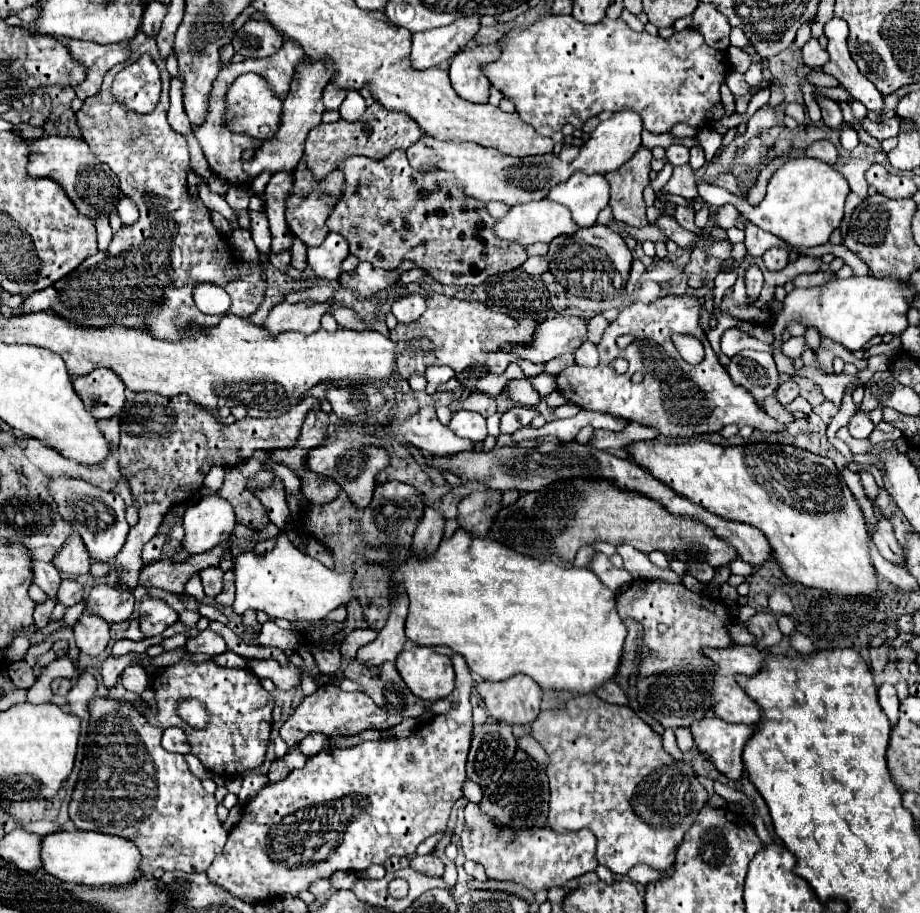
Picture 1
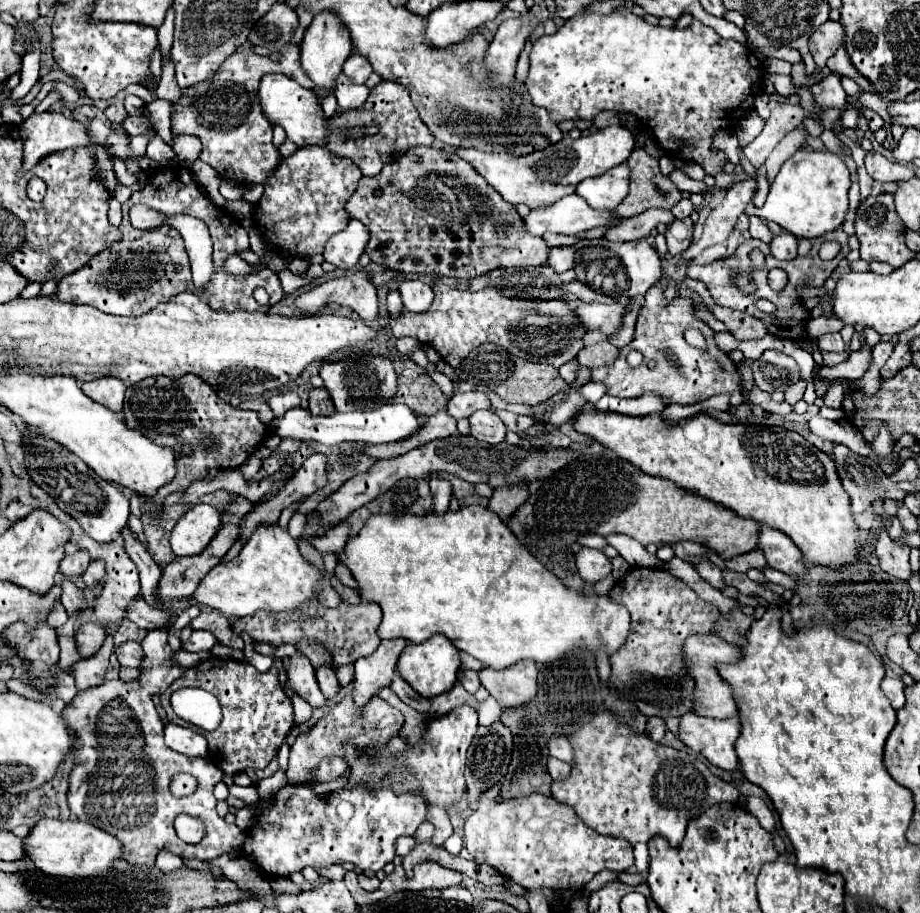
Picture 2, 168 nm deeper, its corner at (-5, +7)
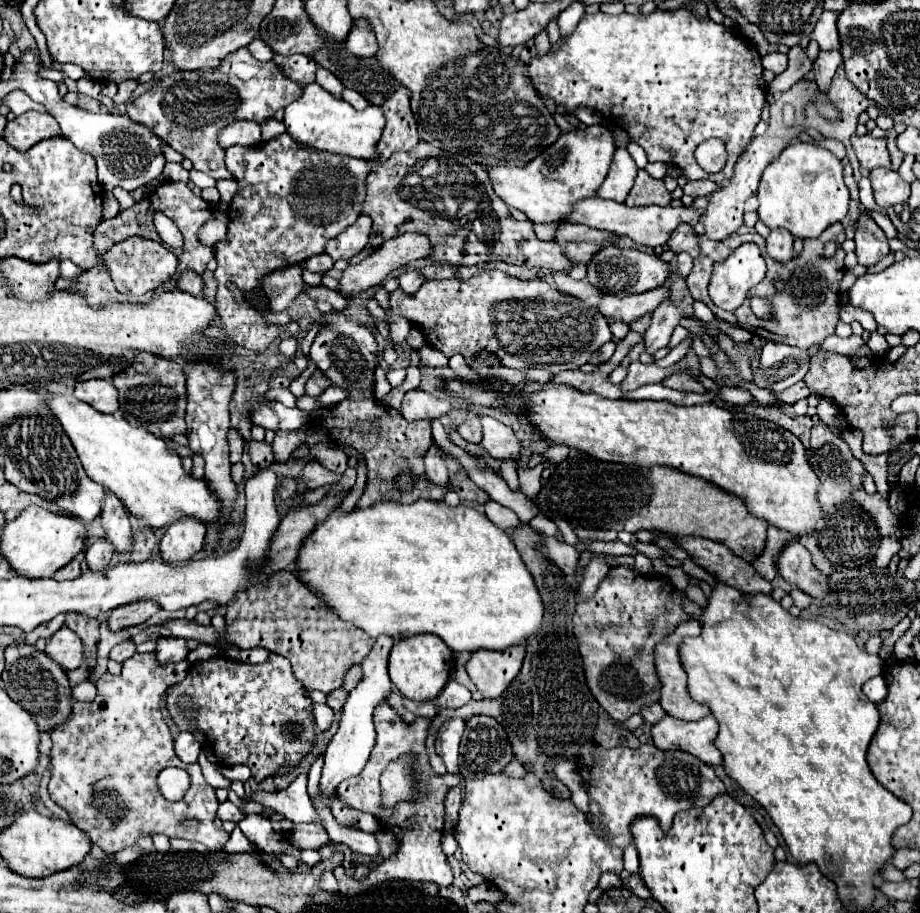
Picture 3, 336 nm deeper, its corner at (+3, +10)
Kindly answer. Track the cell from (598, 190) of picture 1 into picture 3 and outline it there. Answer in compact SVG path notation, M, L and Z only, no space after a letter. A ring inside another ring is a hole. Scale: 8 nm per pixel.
M616 148L610 172L608 172L604 184L600 186L598 196L606 198L606 200L614 200L614 202L624 202L628 192L632 190L636 172L638 172L638 168L636 168L632 156L628 154L628 150Z

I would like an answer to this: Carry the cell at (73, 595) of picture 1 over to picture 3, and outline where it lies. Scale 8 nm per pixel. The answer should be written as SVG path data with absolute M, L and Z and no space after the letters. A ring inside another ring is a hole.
M104 538L94 540L92 546L86 548L86 560L88 560L90 570L94 570L94 572L104 570L114 552L116 552L116 548L112 548L112 544L108 544L108 540L104 540Z

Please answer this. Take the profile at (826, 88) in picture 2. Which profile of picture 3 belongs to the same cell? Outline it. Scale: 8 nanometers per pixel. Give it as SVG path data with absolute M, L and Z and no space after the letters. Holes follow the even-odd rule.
M820 50L818 58L814 60L814 80L818 82L820 90L826 90L836 68L842 64L842 54L838 50Z

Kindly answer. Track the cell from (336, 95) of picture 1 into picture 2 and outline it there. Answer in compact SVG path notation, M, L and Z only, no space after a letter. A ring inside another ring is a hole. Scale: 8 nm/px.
M352 53L344 63L344 75L356 85L362 85L370 77L370 73L372 73L372 65L358 53Z

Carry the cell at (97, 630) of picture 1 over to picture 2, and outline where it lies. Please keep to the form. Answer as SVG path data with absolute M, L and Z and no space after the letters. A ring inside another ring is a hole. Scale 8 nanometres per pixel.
M88 621L78 627L74 639L82 657L92 657L102 647L106 639L106 629L98 621Z

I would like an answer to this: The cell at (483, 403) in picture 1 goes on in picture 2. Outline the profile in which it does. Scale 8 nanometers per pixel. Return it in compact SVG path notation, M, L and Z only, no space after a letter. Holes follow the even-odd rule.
M458 391L448 401L448 413L458 421L470 417L478 409L492 409L490 399L482 391Z

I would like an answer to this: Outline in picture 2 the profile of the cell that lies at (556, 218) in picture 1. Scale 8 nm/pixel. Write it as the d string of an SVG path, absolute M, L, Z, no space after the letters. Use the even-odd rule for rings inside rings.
M566 195L564 199L550 203L550 207L530 209L528 217L524 217L524 225L528 233L538 237L544 233L576 235L608 223L612 215L616 213L592 209L580 195Z

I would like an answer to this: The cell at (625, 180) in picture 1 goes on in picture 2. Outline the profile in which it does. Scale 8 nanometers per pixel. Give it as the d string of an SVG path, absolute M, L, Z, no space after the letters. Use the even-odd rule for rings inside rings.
M636 147L626 163L630 167L630 191L616 207L620 217L634 217L652 207L670 209L676 201L680 201L680 191L660 173L658 159L644 147Z

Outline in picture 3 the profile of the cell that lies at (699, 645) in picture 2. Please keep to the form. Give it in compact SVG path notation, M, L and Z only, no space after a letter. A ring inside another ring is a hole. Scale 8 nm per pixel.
M686 620L684 624L680 624L676 628L676 632L672 632L672 636L666 636L662 642L656 644L654 648L654 664L656 664L656 672L658 672L658 678L660 678L660 684L662 684L662 690L660 690L660 706L664 708L666 714L678 718L678 720L700 720L704 716L710 714L708 706L706 704L696 704L690 696L688 696L688 690L686 690L686 672L680 664L680 658L678 658L678 646L682 642L684 636L698 636L700 634L700 622L698 620Z

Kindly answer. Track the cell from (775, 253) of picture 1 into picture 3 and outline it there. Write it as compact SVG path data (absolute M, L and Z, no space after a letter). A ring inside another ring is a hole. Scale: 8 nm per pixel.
M774 228L770 232L770 236L766 238L766 250L774 260L788 262L794 256L792 242L794 242L794 238L792 238L792 234L786 232L786 228Z

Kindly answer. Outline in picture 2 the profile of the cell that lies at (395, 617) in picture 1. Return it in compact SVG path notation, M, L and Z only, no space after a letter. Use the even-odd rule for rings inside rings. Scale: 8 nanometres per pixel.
M384 639L376 651L368 657L356 661L356 683L354 683L354 701L356 705L364 705L372 699L380 687L390 685L392 675L396 673L396 663L400 653L406 647L406 639Z

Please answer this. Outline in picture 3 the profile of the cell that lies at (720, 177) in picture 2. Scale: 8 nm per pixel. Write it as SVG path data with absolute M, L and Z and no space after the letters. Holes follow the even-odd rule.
M702 179L687 182L687 184L683 187L683 192L693 198L697 198L701 196L709 196L711 195L710 193L716 191L716 189L716 183L708 179Z

